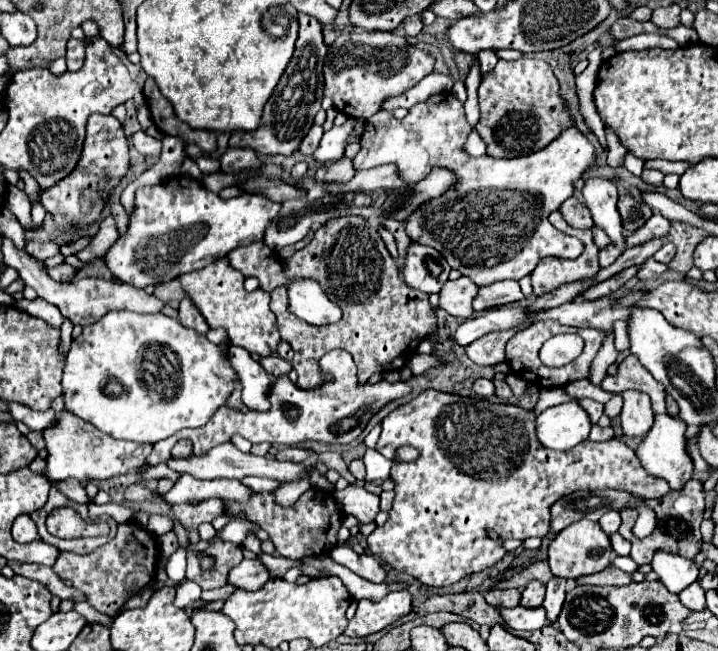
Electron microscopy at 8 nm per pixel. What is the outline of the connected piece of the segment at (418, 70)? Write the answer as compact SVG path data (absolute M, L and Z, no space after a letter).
M352 30L348 34L340 34L334 44L328 48L324 62L324 96L330 96L336 110L352 116L356 120L368 120L380 110L380 104L388 96L400 96L412 86L416 86L424 76L432 74L436 58L420 48L416 48L406 36L398 36L392 32L366 32Z

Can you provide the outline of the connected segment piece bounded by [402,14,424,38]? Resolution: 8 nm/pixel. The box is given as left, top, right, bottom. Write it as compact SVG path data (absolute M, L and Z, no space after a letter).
M420 14L418 16L414 16L414 18L408 18L406 22L402 22L402 26L404 26L404 32L406 32L406 36L416 36L422 28L424 28L424 24L422 24L422 20L420 20Z

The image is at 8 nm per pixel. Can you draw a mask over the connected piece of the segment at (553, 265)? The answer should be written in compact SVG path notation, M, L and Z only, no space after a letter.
M558 210L550 214L550 222L558 230L580 238L586 244L586 250L576 260L544 258L538 264L538 268L532 272L532 286L534 286L536 296L552 292L562 284L570 284L570 282L576 282L576 280L590 280L600 270L600 266L598 266L598 248L594 244L592 230L576 230L576 228L572 228L570 224L566 224L566 220L562 218L562 214Z

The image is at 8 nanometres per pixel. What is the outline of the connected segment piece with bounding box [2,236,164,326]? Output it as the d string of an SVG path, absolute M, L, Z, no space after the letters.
M2 236L2 256L4 256L4 264L14 268L20 278L24 280L26 286L34 288L38 292L40 298L44 298L46 302L54 304L62 316L66 320L70 320L74 326L90 326L94 322L98 322L104 314L108 314L110 310L130 310L130 312L140 312L140 314L152 314L152 312L160 312L164 302L158 300L156 296L146 294L144 290L138 290L134 286L128 286L124 282L116 282L116 280L100 280L100 278L84 278L84 280L76 280L70 284L60 284L54 282L52 278L48 278L48 274L36 264L36 260L32 256L28 256L26 252L18 250L14 246L14 242L6 236Z

